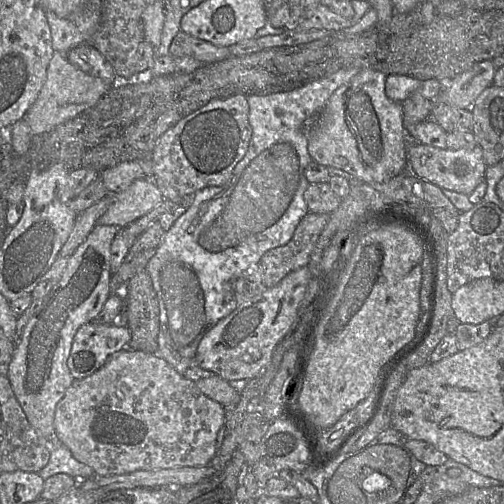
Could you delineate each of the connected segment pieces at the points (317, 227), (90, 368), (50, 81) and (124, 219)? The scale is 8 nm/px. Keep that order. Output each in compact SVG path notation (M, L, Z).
M308 212L297 225L291 240L284 246L279 246L267 251L259 261L262 283L266 289L277 285L287 274L307 266L314 246L325 228L329 214Z
M88 322L76 332L67 366L75 380L83 379L101 368L108 358L125 348L131 340L129 328L114 324Z
M54 51L48 65L45 83L24 119L32 135L44 134L95 105L110 88L111 86L100 78L86 74L74 66L66 55Z
M150 178L137 179L121 193L110 196L109 207L98 219L97 224L113 225L118 228L125 228L164 200Z

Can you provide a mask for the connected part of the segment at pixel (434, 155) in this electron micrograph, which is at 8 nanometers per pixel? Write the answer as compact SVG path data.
M410 143L407 149L408 171L442 190L469 195L479 183L485 181L487 165L480 147L473 149L439 149L432 146Z

